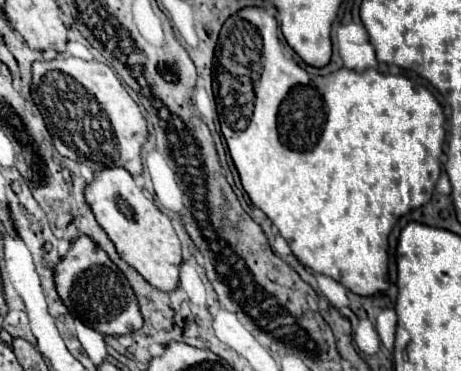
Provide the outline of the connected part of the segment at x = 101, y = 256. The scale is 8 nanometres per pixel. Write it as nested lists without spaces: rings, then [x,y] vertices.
[[[81,236],[71,244],[67,258],[57,264],[55,284],[71,316],[79,318],[85,326],[101,334],[121,336],[143,326],[143,318],[137,310],[137,298],[127,278],[121,274],[121,270],[117,270],[117,266],[113,266],[109,256],[89,236]]]

